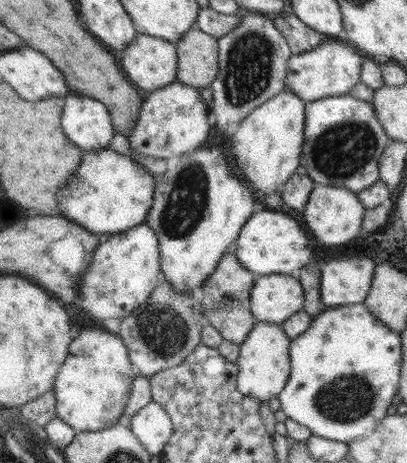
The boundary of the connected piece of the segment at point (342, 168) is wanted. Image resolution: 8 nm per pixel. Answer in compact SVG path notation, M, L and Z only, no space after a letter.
M349 94L305 102L304 125L300 166L315 184L360 192L379 181L378 163L390 139L371 103Z

